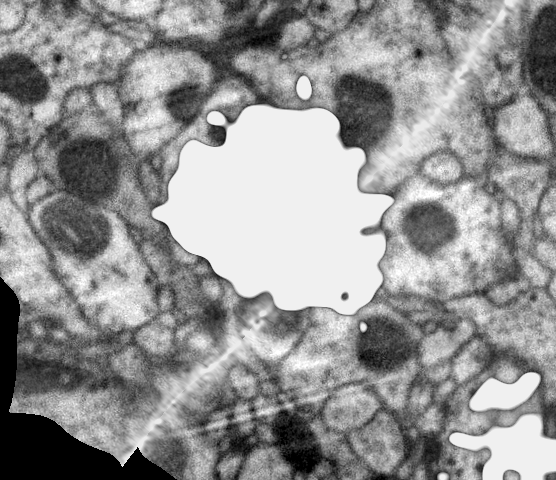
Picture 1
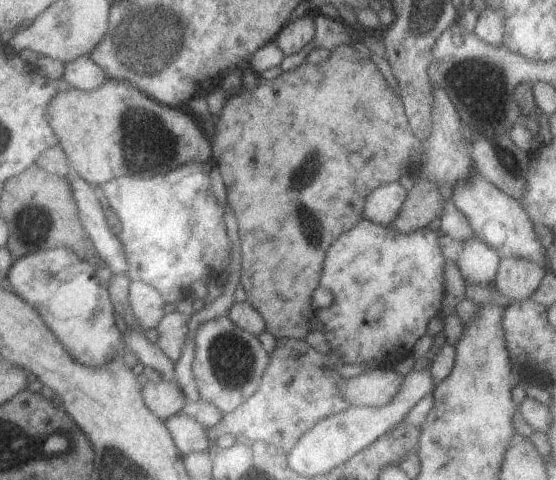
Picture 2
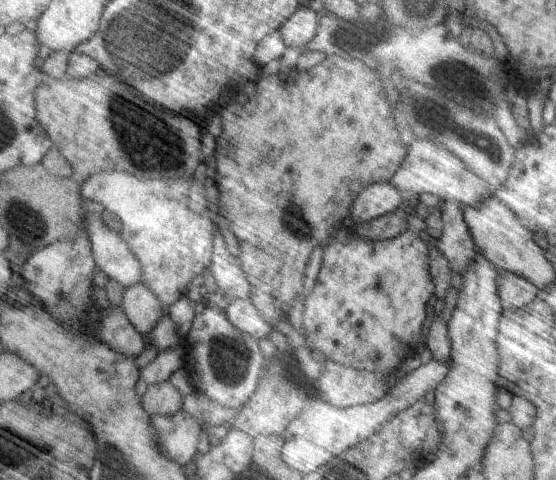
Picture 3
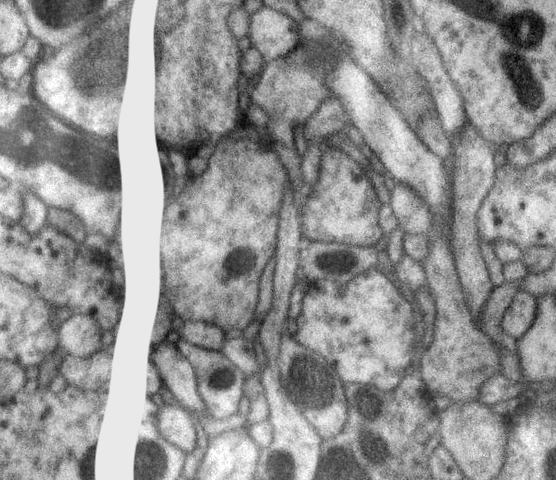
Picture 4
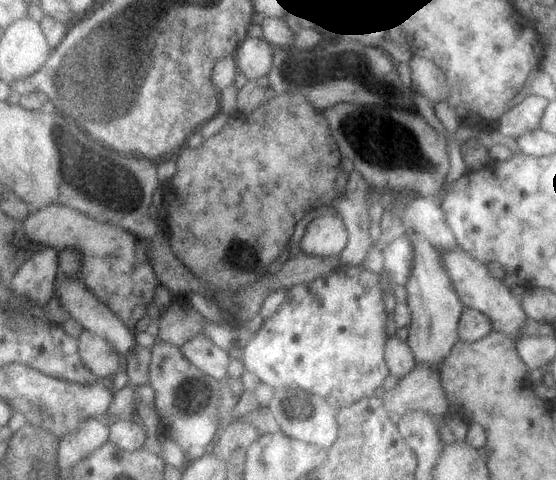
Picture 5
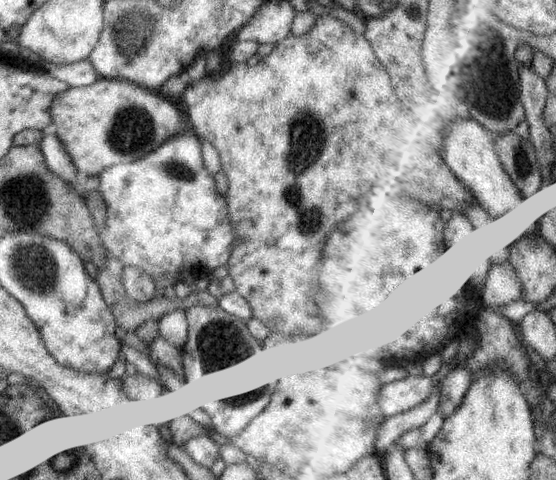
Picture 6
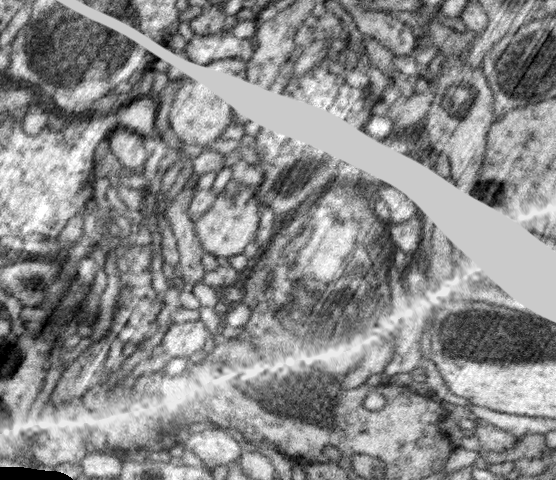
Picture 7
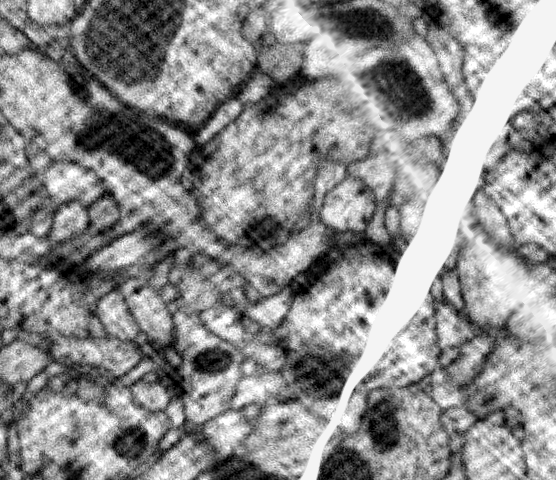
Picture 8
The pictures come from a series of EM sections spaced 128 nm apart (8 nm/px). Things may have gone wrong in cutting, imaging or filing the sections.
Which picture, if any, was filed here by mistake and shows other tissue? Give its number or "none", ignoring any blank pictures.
7

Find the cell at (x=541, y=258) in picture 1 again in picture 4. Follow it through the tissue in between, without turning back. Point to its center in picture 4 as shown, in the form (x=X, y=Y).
(x=414, y=216)

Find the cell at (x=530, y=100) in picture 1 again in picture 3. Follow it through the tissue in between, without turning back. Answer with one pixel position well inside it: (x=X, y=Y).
(x=499, y=234)

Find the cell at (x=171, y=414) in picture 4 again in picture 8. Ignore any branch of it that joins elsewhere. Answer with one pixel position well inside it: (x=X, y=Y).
(x=152, y=395)

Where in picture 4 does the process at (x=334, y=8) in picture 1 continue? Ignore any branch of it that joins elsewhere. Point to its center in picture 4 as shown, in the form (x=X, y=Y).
(x=273, y=34)

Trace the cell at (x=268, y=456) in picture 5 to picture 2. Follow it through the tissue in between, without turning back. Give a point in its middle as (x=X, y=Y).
(x=331, y=442)

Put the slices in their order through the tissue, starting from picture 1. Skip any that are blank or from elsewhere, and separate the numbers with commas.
1, 6, 2, 3, 5, 8, 4

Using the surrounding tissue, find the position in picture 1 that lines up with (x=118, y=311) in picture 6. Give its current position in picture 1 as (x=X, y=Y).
(x=155, y=270)

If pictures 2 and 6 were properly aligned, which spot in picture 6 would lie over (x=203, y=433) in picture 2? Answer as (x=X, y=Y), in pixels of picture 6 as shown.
(x=204, y=447)

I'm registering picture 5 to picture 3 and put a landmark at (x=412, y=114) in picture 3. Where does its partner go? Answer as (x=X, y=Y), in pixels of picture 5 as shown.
(x=368, y=143)

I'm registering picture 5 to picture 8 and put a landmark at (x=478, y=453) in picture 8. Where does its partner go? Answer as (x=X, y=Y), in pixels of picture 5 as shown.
(x=433, y=468)

